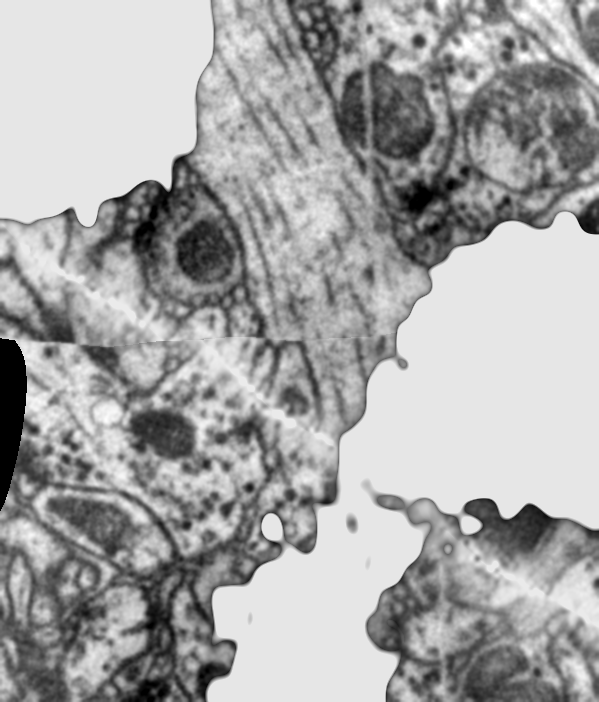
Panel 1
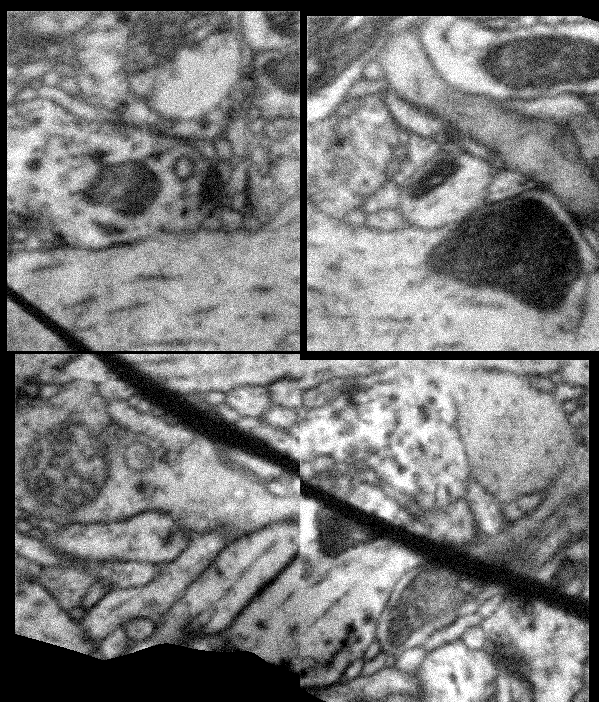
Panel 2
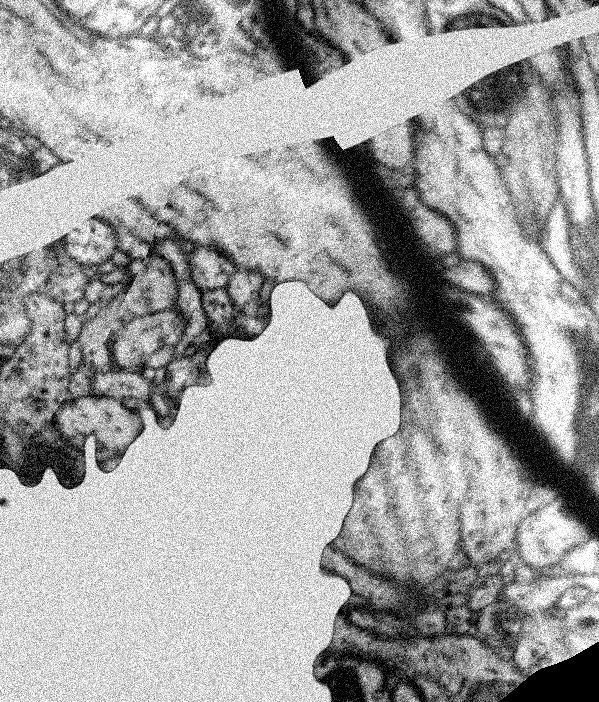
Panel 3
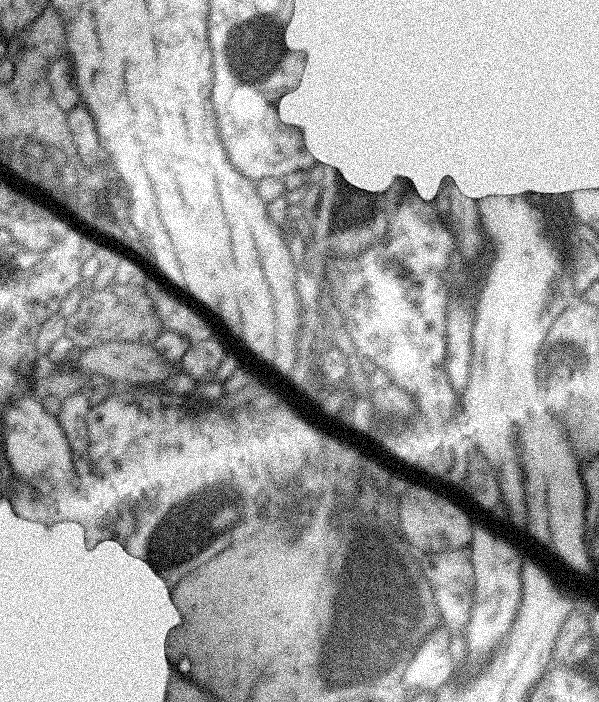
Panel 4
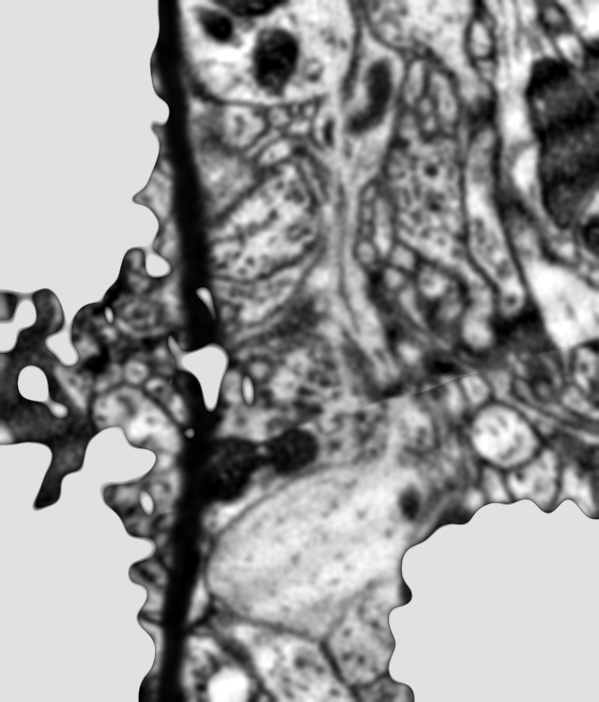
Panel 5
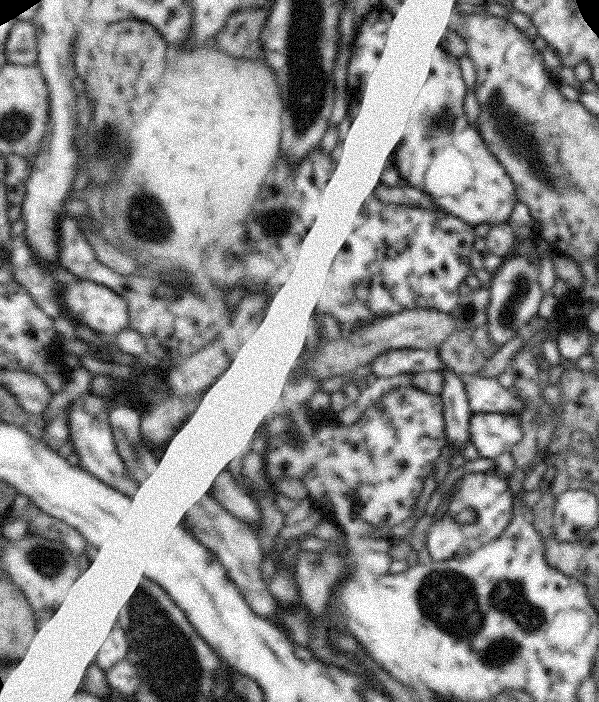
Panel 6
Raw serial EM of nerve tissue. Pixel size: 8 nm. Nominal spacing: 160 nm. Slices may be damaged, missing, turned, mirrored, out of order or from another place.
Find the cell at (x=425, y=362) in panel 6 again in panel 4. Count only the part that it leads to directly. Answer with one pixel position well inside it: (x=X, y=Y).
(x=202, y=358)

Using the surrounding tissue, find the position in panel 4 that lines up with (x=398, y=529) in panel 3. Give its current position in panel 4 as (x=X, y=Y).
(x=213, y=646)

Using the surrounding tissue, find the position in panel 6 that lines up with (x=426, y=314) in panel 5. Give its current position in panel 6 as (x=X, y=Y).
(x=171, y=414)

